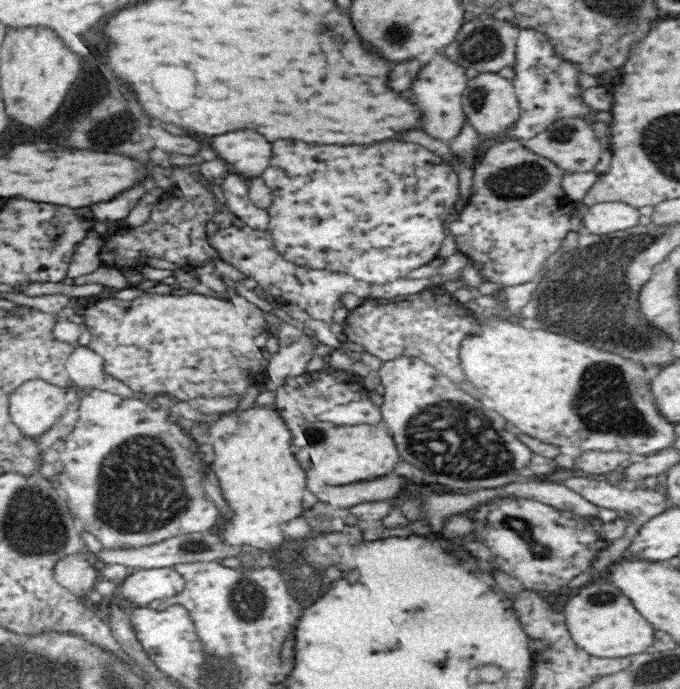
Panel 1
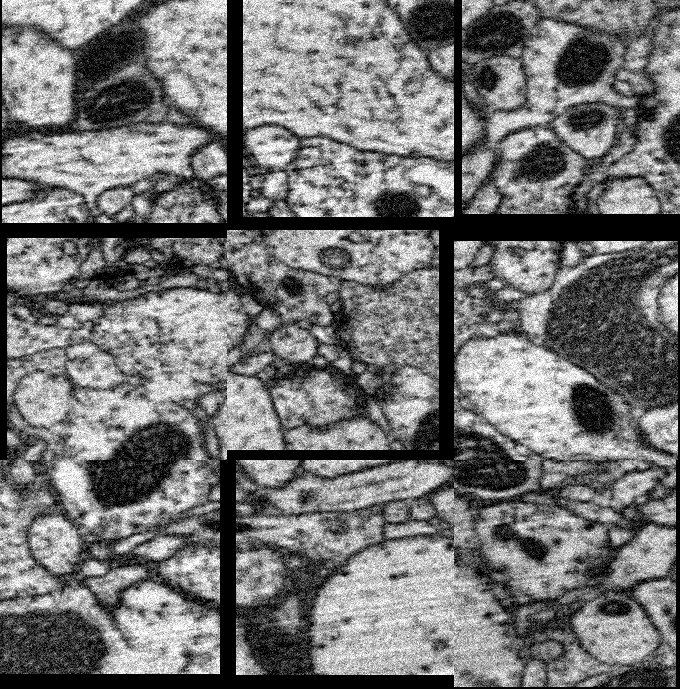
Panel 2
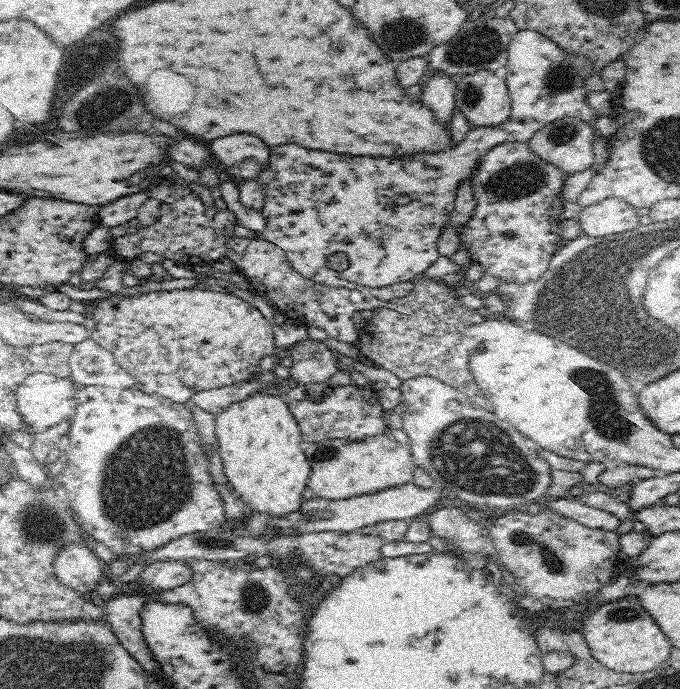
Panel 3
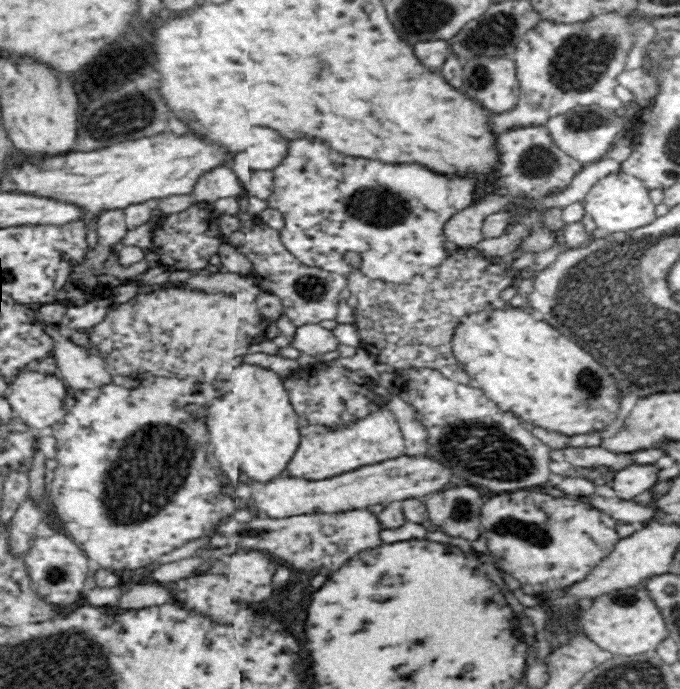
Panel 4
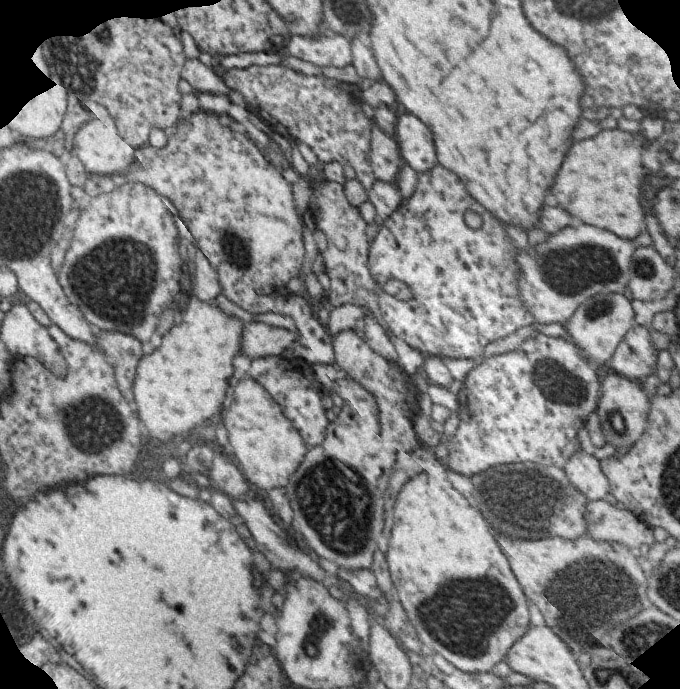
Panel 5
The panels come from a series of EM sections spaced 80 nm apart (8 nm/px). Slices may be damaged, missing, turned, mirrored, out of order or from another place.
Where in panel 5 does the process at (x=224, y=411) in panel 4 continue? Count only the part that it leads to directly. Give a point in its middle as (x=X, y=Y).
(x=182, y=383)

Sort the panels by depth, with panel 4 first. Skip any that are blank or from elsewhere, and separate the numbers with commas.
4, 2, 3, 1, 5

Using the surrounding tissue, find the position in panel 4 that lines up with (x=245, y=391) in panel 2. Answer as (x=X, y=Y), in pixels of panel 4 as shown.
(x=260, y=389)

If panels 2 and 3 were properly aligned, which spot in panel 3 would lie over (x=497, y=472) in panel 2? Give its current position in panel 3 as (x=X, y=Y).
(x=511, y=481)

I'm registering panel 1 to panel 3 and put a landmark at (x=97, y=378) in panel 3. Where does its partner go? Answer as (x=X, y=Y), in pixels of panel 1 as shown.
(x=92, y=382)

